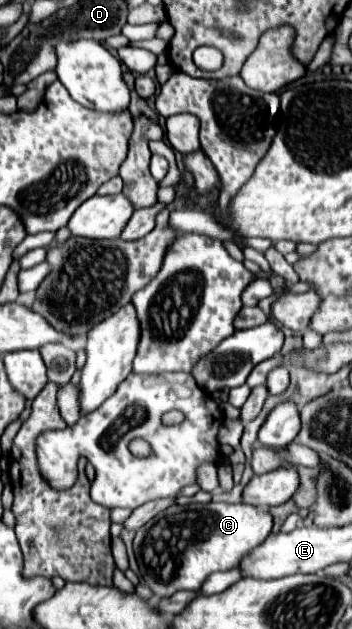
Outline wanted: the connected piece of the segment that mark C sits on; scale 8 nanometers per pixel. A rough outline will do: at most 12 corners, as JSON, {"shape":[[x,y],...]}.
{"shape":[[173,504],[135,534],[155,598],[199,590],[269,536],[251,504]]}

